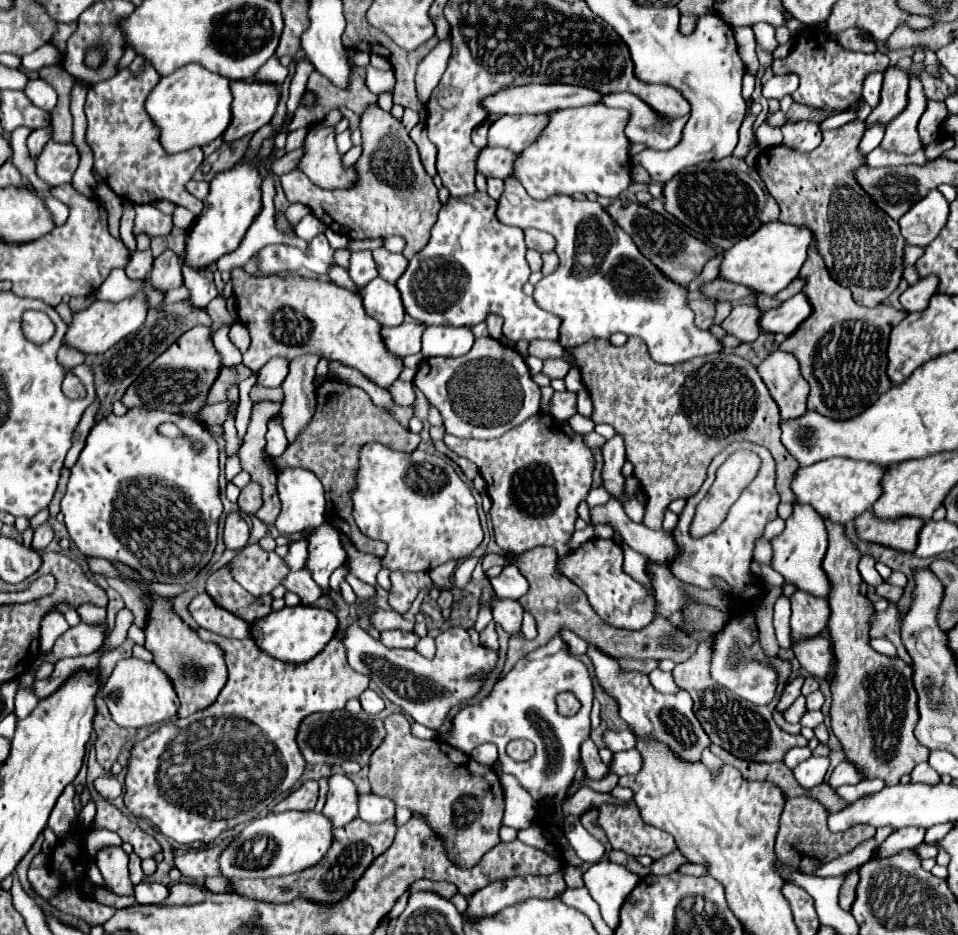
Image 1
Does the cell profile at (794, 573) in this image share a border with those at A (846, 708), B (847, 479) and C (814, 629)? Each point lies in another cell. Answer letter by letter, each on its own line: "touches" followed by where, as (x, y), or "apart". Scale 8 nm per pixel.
A: touches (824, 556)
B: touches (812, 506)
C: touches (811, 593)

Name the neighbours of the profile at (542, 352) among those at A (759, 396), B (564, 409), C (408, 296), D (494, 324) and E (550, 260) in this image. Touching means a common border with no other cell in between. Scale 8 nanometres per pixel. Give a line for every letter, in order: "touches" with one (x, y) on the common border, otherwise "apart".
A: touches (570, 356)
B: apart
C: touches (543, 339)
D: apart
E: apart

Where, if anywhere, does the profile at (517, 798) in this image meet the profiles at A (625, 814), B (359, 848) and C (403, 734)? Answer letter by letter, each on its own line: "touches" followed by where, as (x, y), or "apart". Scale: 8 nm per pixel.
A: apart
B: apart
C: touches (503, 799)

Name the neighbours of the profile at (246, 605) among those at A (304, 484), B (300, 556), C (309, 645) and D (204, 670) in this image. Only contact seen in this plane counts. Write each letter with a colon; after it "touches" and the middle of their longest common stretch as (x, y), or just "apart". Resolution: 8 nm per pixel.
A: apart
B: apart
C: touches (263, 618)
D: apart

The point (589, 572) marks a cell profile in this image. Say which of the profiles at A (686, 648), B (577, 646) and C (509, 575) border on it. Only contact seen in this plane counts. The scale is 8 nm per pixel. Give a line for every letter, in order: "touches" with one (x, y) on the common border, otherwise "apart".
A: touches (592, 607)
B: apart
C: apart

